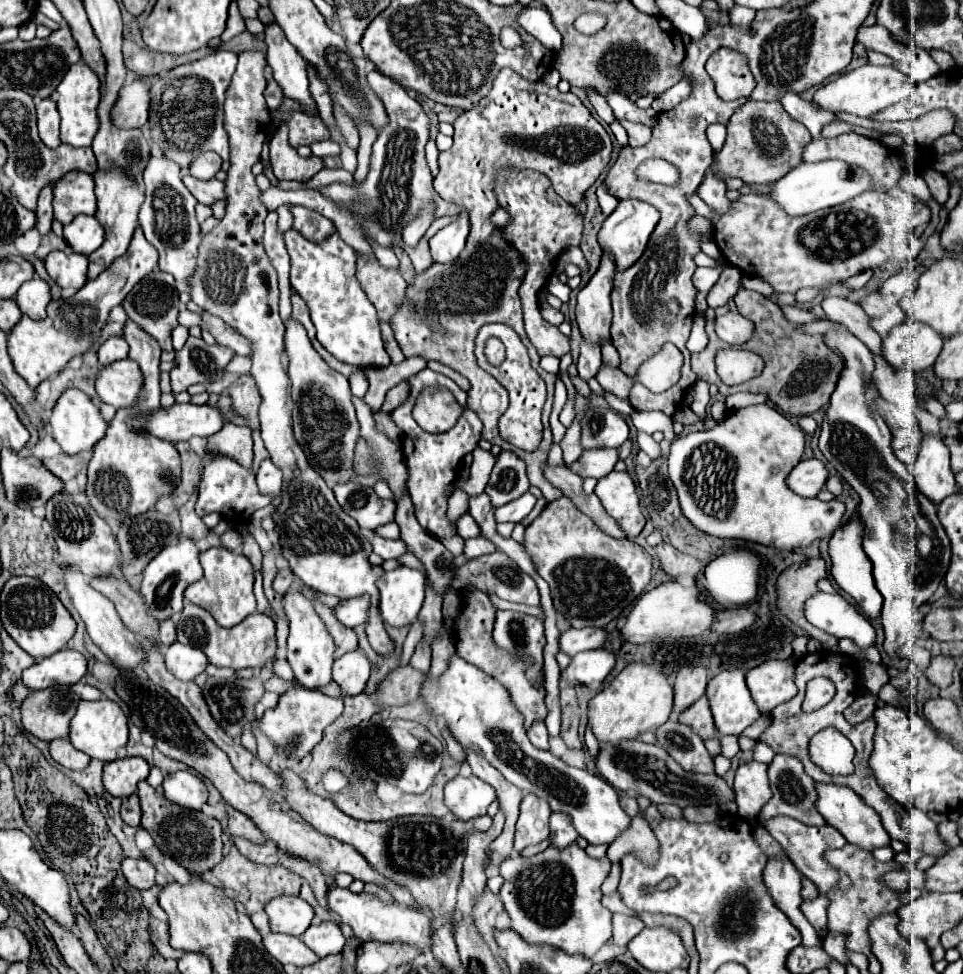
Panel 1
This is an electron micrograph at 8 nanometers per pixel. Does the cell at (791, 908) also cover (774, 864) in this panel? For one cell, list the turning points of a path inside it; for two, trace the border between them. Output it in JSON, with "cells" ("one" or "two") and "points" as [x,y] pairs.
{"cells":"one","points":[[780,883]]}

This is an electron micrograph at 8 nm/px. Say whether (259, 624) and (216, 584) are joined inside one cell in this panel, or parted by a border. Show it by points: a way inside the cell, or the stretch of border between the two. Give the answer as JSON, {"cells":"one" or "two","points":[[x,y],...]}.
{"cells":"two","points":[[184,603],[190,602],[202,609],[206,609],[225,628],[235,627],[238,623],[244,621],[248,615],[257,612]]}

